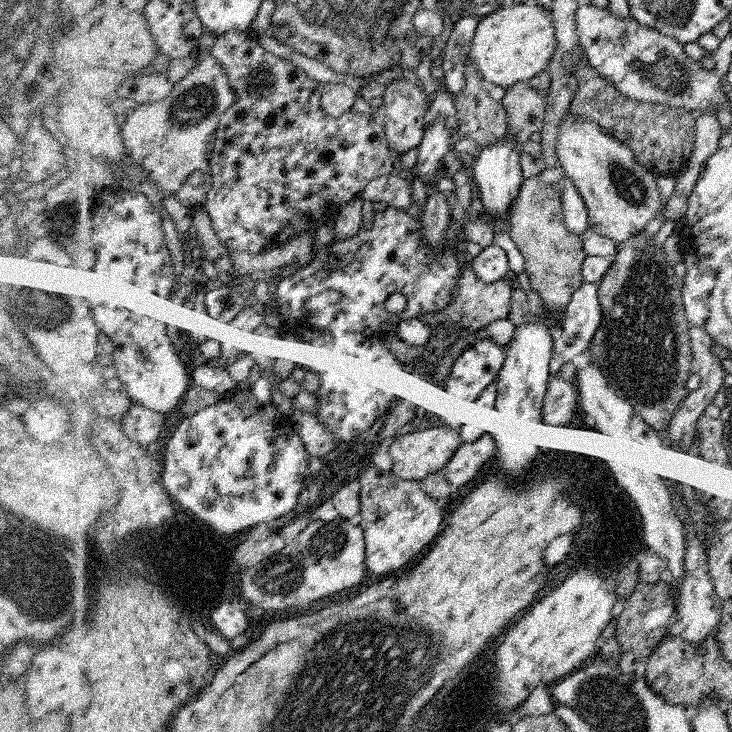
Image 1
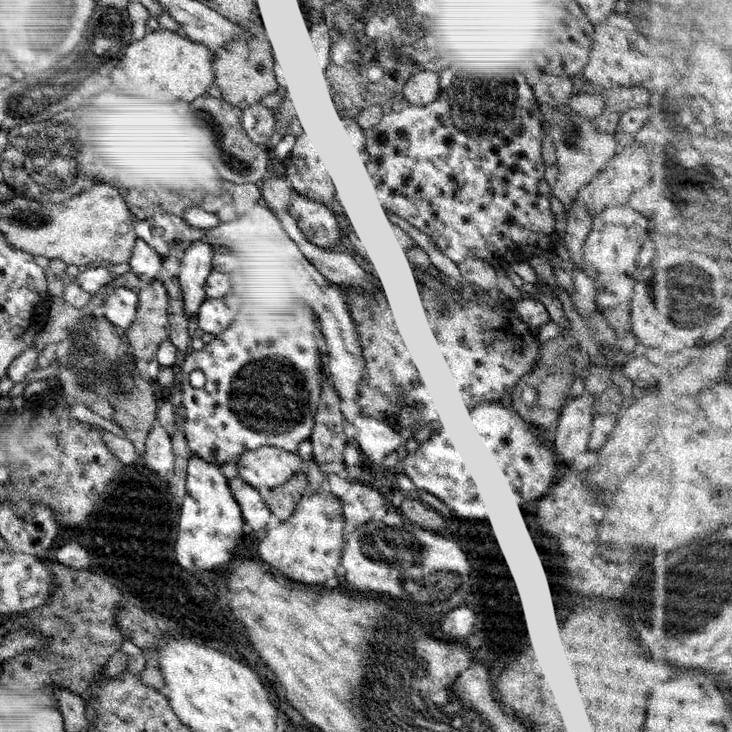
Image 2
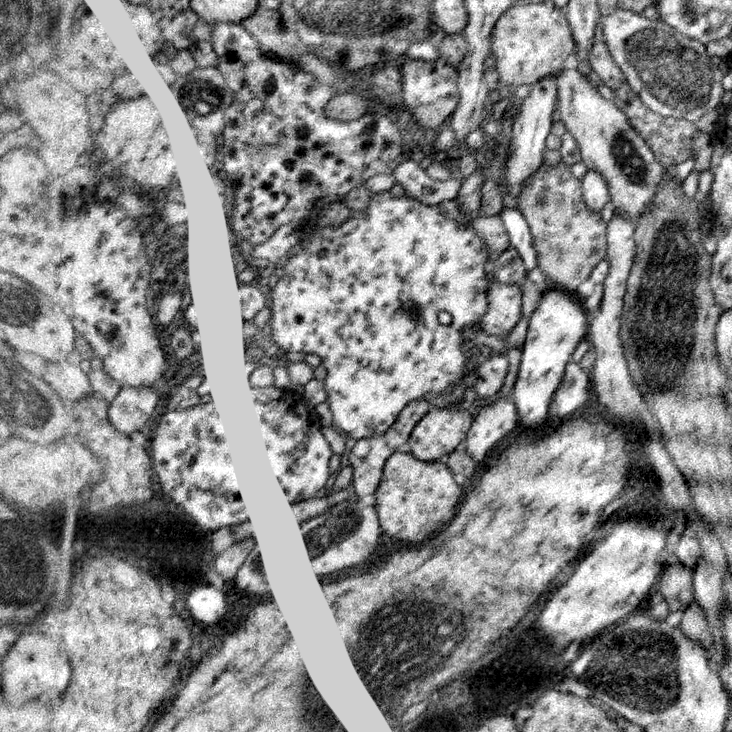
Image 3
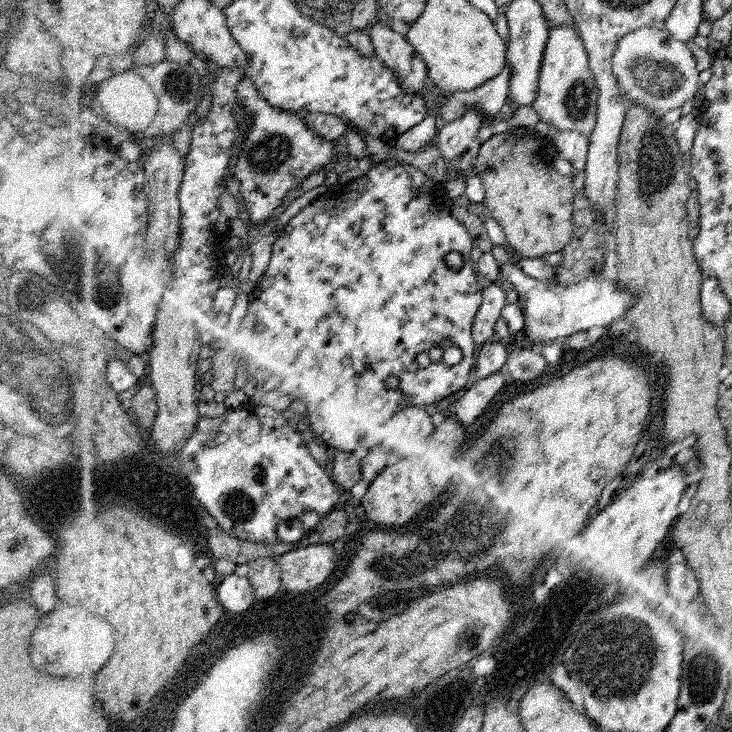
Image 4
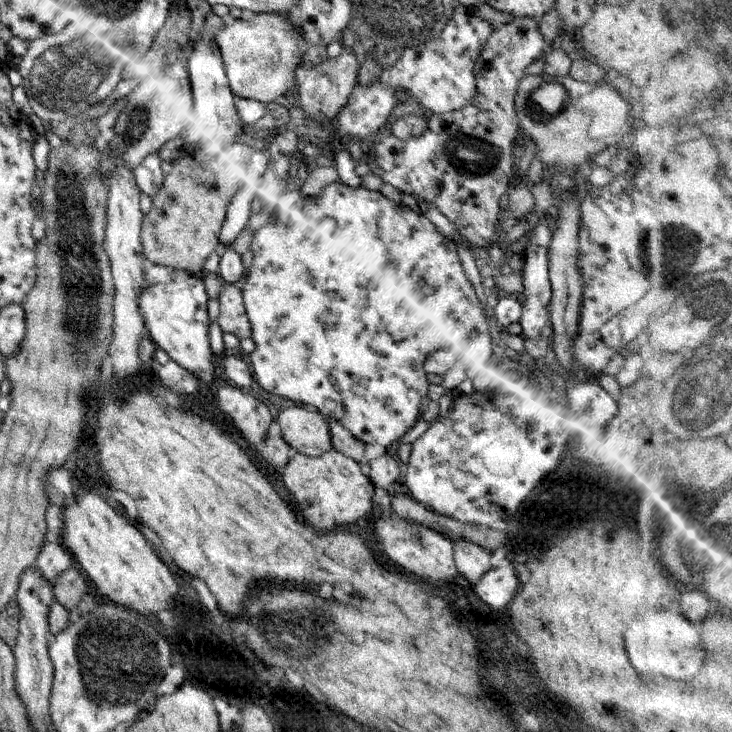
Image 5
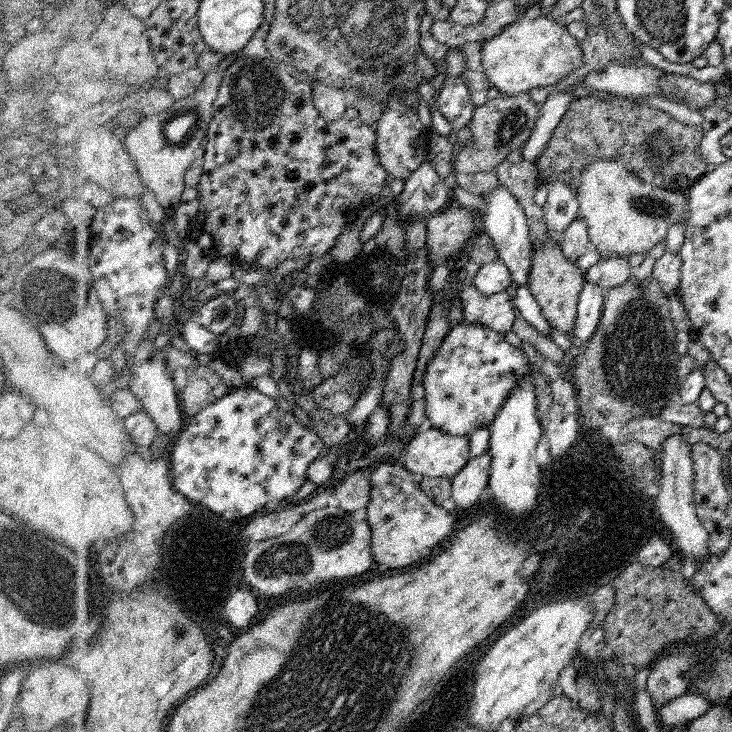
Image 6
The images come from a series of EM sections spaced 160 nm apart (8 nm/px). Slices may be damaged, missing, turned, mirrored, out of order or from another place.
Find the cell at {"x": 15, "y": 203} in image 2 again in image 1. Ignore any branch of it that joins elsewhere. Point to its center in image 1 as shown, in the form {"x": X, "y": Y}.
{"x": 620, "y": 196}

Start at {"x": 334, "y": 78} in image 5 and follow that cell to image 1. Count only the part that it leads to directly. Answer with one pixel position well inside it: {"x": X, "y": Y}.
{"x": 403, "y": 108}

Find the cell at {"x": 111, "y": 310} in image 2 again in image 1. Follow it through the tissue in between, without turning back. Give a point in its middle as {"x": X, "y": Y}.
{"x": 584, "y": 316}

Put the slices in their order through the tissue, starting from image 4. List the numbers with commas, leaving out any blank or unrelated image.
4, 5, 3, 1, 6, 2

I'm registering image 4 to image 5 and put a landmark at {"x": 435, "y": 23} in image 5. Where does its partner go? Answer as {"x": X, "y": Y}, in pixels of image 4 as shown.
{"x": 296, "y": 14}

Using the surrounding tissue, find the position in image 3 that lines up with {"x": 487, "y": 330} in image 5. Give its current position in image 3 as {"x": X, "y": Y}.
{"x": 269, "y": 318}

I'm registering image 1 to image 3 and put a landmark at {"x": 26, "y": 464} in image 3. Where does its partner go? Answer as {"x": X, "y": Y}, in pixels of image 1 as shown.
{"x": 32, "y": 467}

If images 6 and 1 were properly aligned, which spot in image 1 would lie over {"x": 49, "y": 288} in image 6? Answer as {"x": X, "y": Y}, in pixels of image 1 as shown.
{"x": 46, "y": 299}

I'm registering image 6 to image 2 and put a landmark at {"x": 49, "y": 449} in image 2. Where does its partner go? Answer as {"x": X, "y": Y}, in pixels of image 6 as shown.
{"x": 675, "y": 446}

